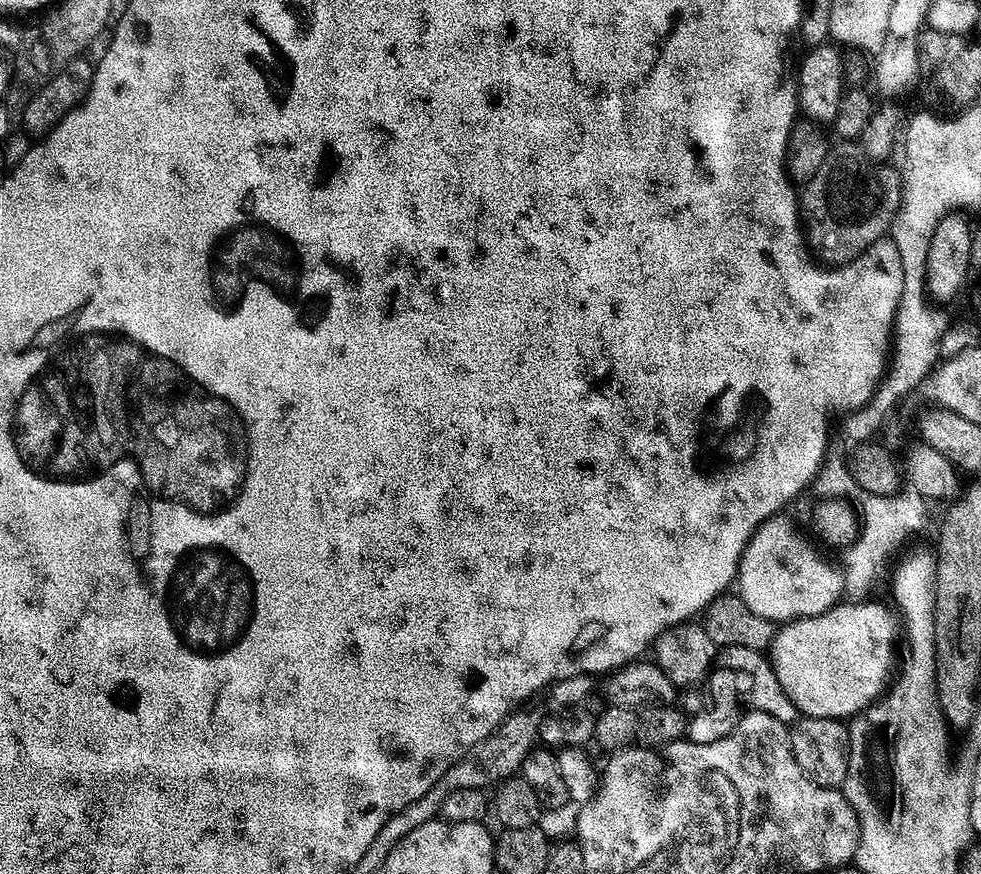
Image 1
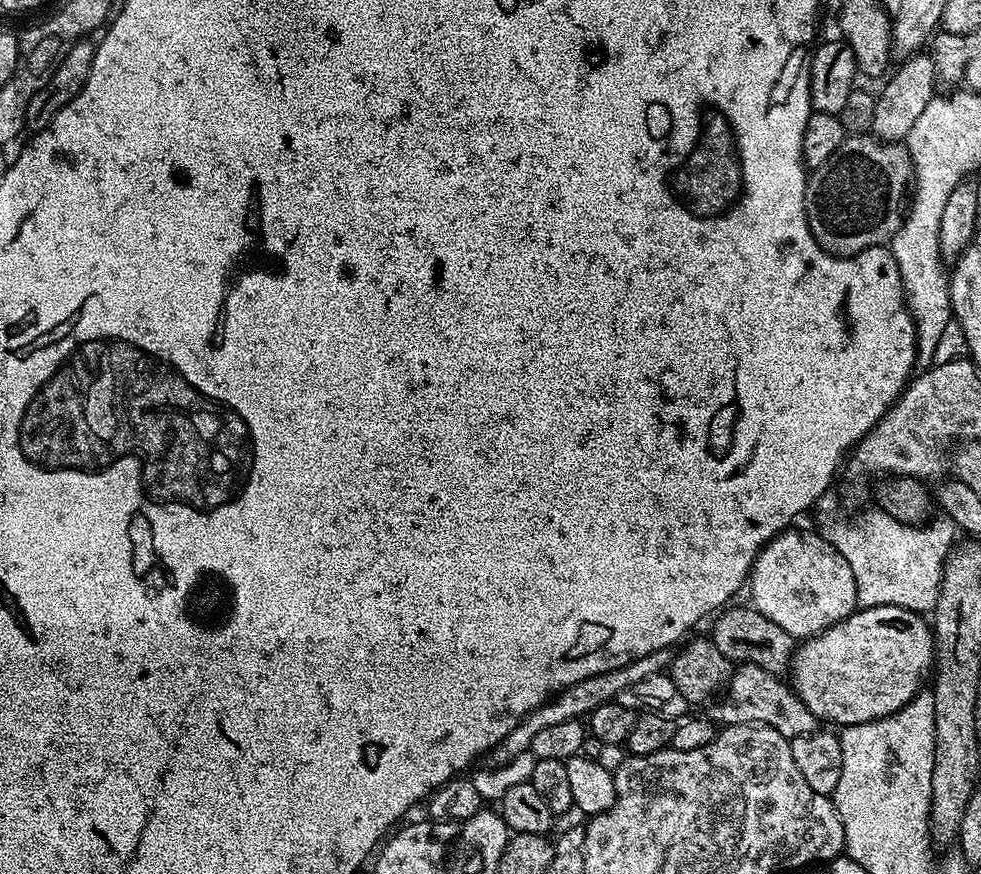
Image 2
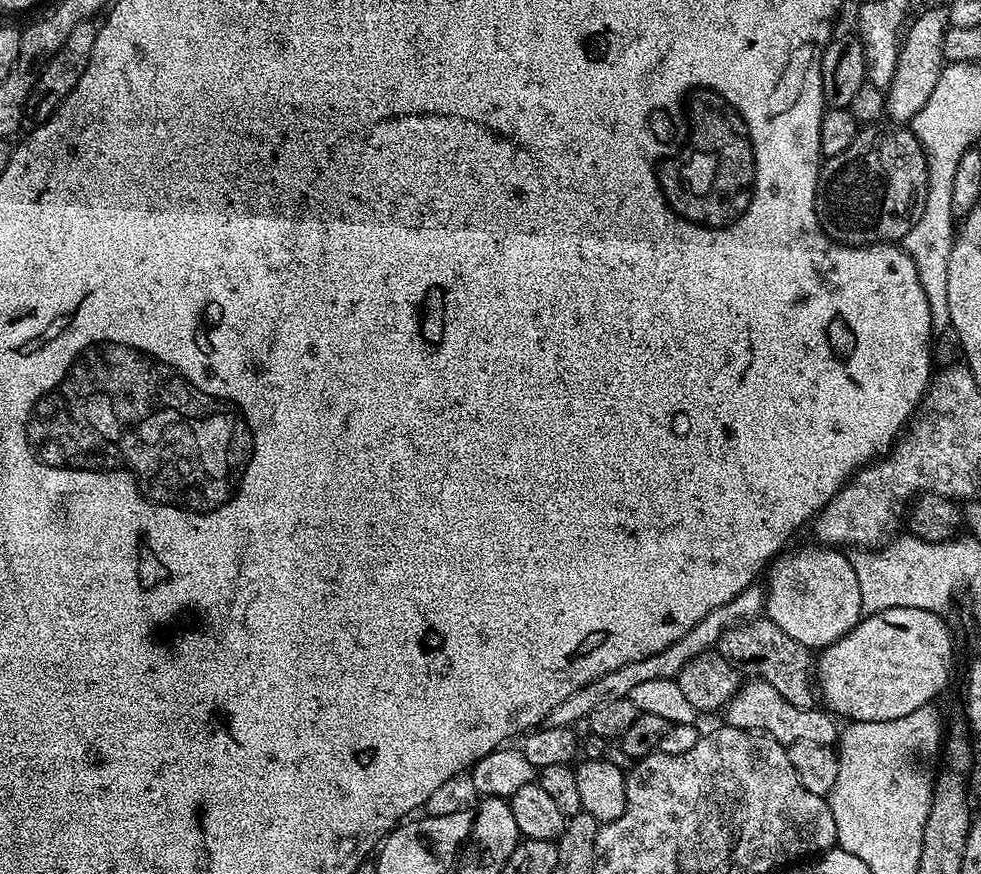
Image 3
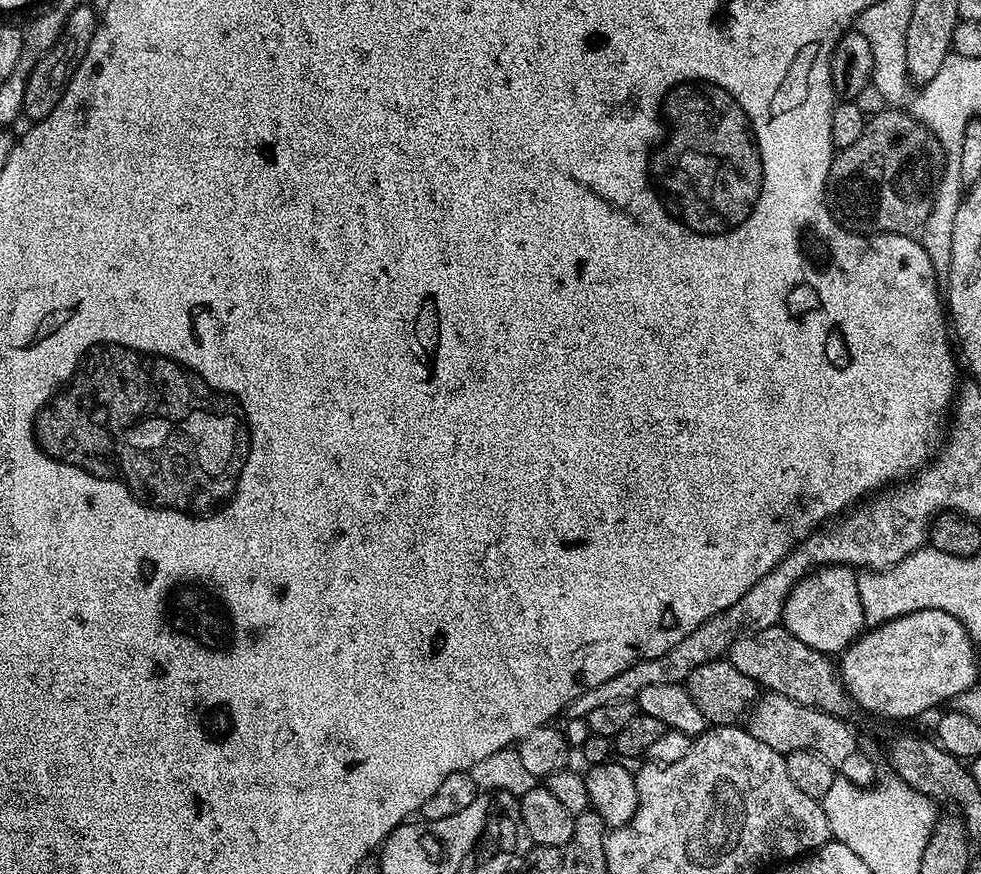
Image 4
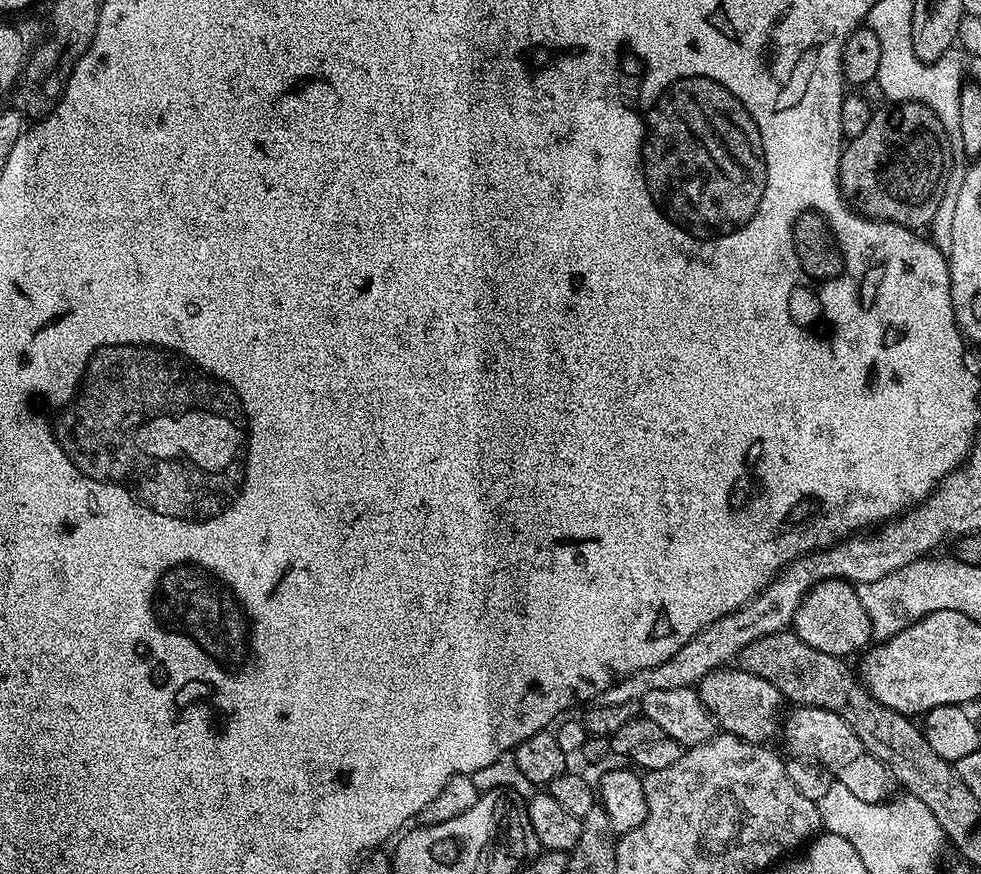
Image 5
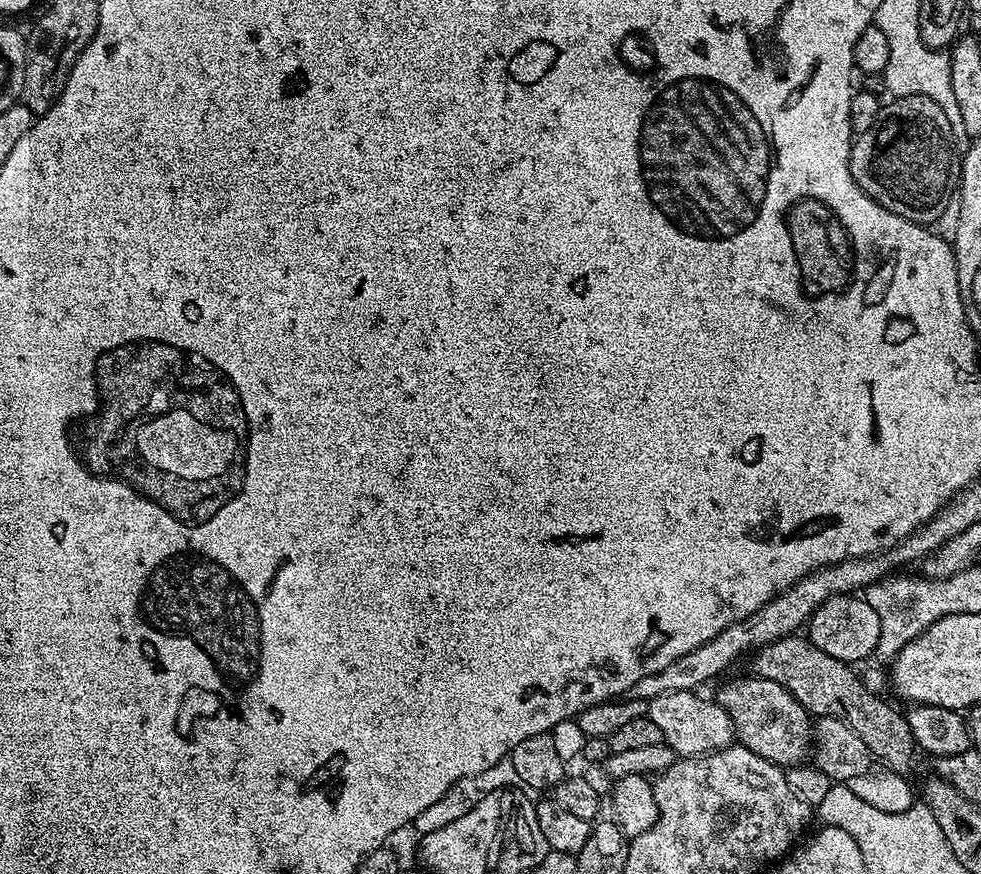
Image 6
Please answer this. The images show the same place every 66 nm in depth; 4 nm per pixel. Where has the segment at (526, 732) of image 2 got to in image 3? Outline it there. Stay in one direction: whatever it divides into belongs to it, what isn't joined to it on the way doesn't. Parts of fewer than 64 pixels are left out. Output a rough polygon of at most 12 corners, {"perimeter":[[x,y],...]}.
{"perimeter":[[749,584],[678,642],[574,690],[547,727],[572,728],[600,703],[654,678],[675,680],[719,645],[727,628],[757,619],[765,589]]}

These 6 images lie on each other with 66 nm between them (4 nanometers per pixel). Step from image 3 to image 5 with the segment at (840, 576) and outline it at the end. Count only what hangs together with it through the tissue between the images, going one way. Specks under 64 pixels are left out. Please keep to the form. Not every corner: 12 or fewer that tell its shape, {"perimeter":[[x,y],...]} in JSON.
{"perimeter":[[856,585],[811,588],[791,627],[841,658],[873,643]]}

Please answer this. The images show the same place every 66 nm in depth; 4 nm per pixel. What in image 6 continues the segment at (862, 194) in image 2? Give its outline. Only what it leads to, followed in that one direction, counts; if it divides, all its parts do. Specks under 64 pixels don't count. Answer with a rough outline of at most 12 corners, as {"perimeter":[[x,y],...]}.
{"perimeter":[[892,98],[848,165],[874,202],[935,225],[958,176],[954,127]]}

